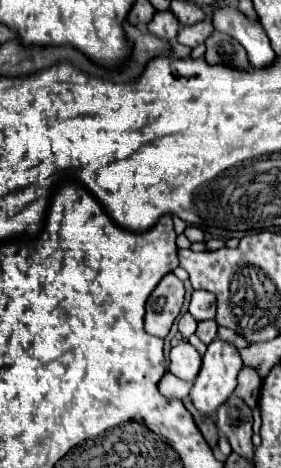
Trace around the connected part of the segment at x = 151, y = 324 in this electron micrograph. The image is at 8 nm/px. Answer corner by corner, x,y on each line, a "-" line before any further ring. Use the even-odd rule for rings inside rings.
169,273
161,279
155,291
147,299
147,313
145,313
145,331
155,337
167,337
171,331
173,321
177,319
181,305
183,305
183,283

